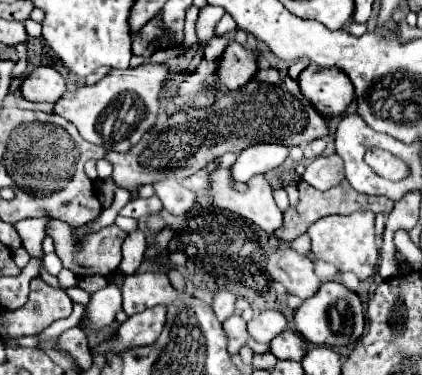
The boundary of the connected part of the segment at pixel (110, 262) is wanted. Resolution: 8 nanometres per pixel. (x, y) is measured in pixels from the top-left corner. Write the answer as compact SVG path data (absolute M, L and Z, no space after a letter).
M48 221L46 223L46 235L50 235L54 239L54 245L56 245L56 255L60 257L62 261L62 267L64 269L70 269L76 277L88 277L88 275L104 275L104 277L110 277L120 261L122 261L122 253L120 253L120 247L122 247L122 241L126 239L126 233L122 229L118 229L116 225L110 225L106 229L102 229L100 233L94 233L94 235L88 235L82 239L82 249L76 249L78 241L72 239L70 235L70 227L60 223L60 221Z

